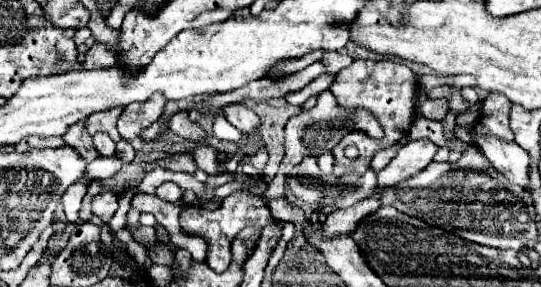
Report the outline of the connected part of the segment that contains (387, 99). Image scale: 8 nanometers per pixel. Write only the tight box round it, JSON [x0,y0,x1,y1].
[330,59,416,177]

